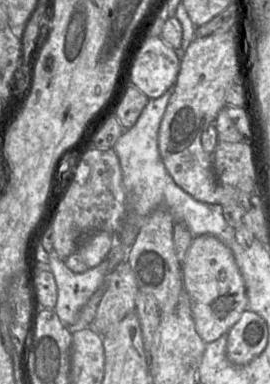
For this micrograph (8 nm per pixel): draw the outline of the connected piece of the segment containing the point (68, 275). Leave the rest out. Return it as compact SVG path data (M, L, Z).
M55 250L49 254L49 266L58 288L57 304L54 311L66 326L77 320L81 308L90 297L103 286L109 274L107 258L100 265L83 273L74 273L56 256Z

